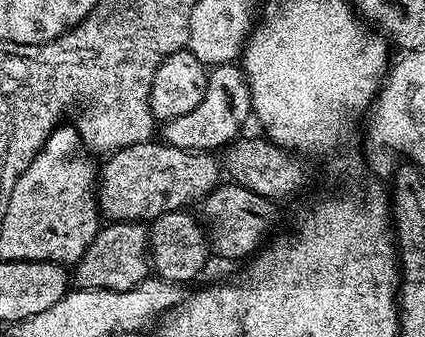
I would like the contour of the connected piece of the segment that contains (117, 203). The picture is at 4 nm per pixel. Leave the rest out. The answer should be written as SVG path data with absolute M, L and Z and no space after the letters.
M156 140L114 150L103 159L103 162L98 170L98 210L108 222L147 223L149 220L161 218L172 210L188 208L192 201L193 205L222 182L222 166L215 153L183 150L165 146Z

